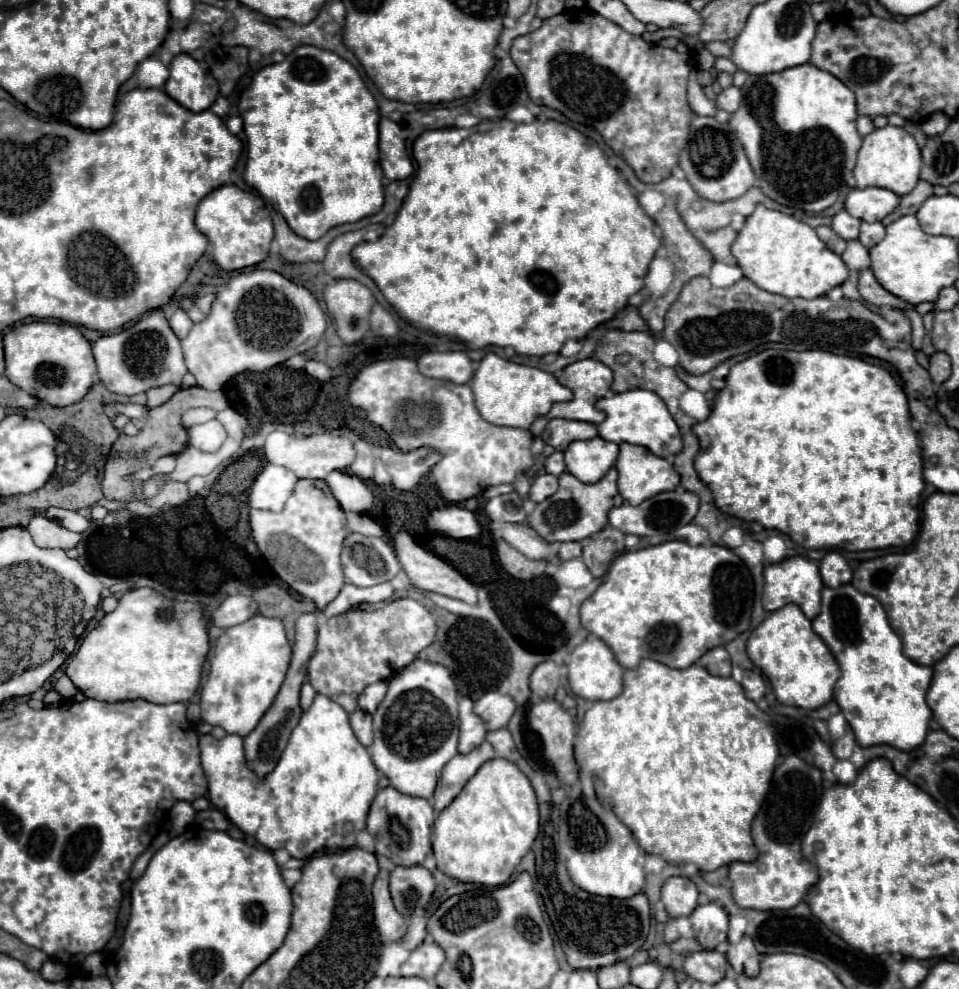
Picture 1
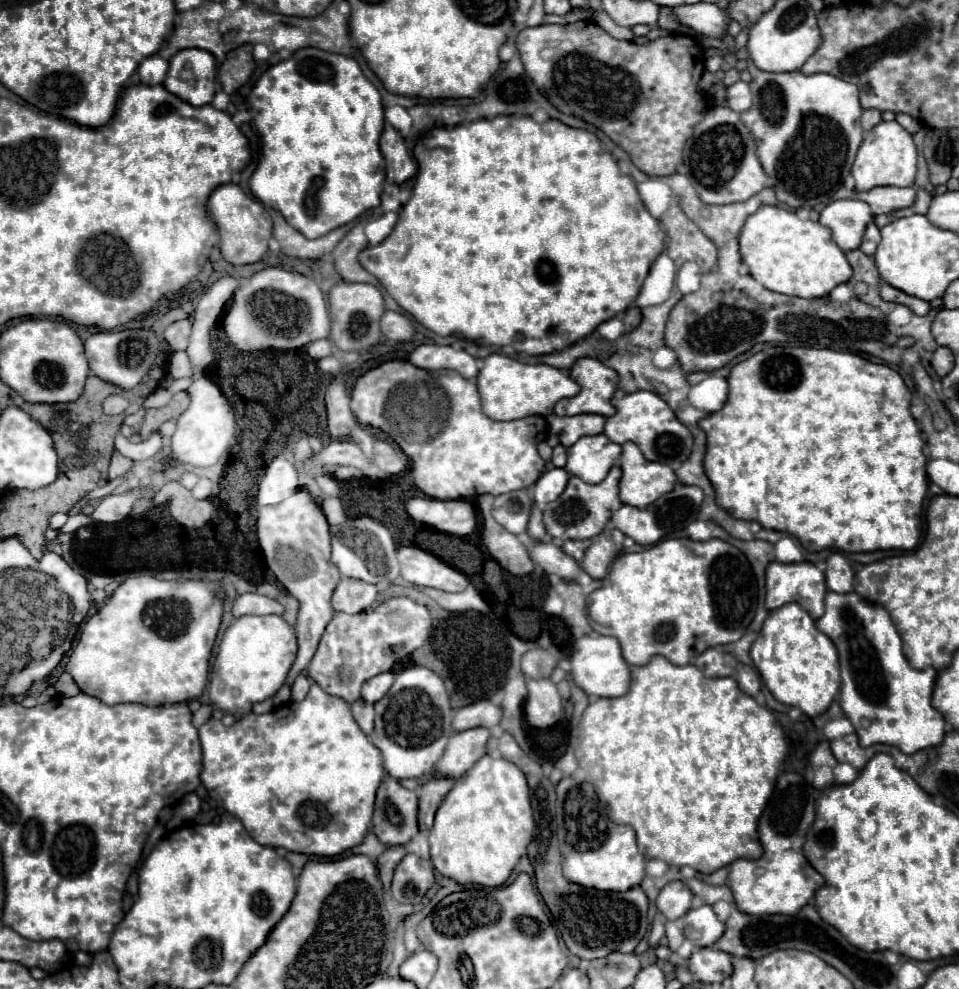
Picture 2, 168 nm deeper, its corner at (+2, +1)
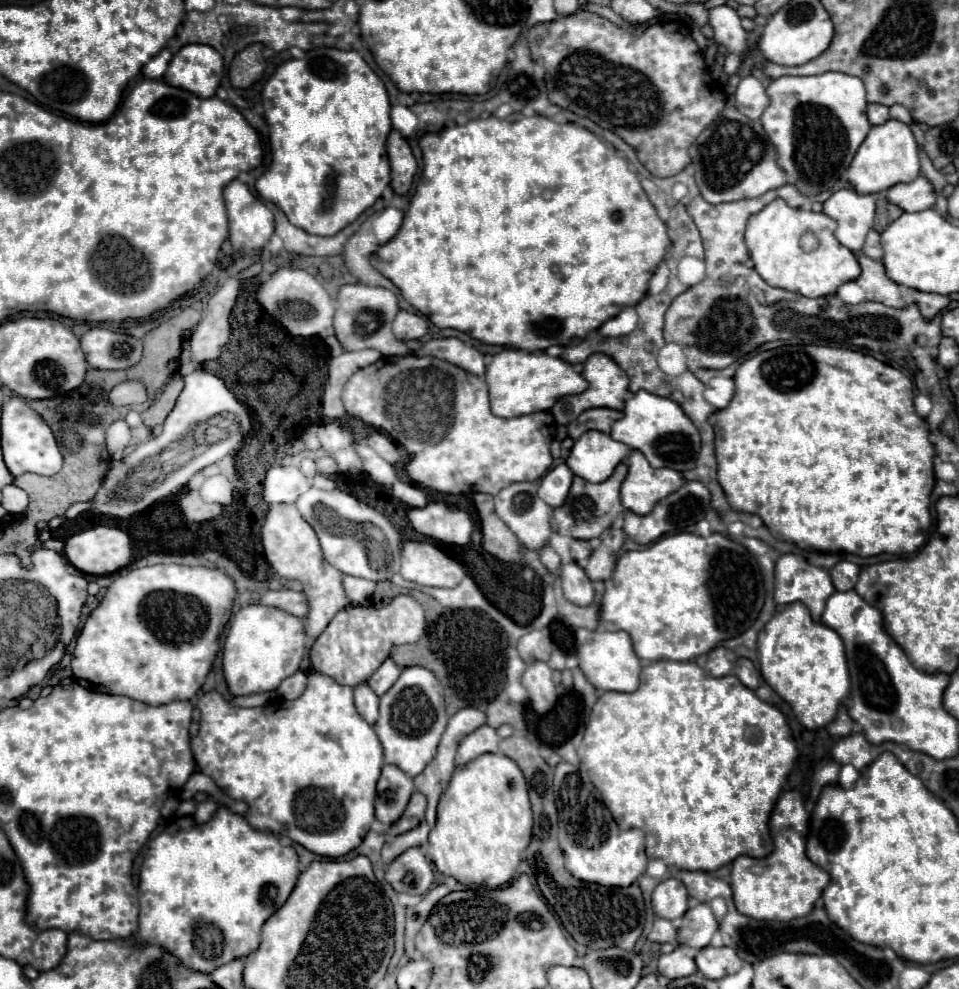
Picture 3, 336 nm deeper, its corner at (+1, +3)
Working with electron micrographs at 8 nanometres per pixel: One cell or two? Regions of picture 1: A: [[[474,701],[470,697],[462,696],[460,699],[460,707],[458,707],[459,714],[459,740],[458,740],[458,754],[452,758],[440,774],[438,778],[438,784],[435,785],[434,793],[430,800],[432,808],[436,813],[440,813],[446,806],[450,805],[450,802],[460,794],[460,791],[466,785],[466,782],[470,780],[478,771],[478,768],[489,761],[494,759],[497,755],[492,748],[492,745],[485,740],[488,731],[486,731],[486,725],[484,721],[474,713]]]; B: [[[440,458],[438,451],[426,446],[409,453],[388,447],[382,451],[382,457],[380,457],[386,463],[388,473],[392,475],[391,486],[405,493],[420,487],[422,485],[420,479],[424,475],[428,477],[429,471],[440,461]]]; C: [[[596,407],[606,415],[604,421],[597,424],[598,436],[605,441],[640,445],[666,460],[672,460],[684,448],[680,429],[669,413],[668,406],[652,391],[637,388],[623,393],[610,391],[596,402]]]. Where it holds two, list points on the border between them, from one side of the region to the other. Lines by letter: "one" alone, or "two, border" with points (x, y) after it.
A: two, border (485, 740), (476, 748), (458, 754)
B: one
C: one

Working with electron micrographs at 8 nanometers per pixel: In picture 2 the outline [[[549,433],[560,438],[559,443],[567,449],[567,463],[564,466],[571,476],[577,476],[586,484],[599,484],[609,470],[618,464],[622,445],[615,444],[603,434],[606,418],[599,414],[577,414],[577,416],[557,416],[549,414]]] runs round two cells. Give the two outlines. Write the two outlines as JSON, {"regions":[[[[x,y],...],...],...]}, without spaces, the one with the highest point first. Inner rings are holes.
{"regions":[[[[549,414],[549,433],[556,434],[560,438],[559,443],[565,446],[573,446],[579,438],[588,435],[602,434],[606,418],[599,414],[577,414],[577,416],[557,416]]],[[[603,433],[582,436],[567,449],[564,469],[586,484],[599,484],[609,470],[618,464],[621,452],[622,445],[615,444]]]]}

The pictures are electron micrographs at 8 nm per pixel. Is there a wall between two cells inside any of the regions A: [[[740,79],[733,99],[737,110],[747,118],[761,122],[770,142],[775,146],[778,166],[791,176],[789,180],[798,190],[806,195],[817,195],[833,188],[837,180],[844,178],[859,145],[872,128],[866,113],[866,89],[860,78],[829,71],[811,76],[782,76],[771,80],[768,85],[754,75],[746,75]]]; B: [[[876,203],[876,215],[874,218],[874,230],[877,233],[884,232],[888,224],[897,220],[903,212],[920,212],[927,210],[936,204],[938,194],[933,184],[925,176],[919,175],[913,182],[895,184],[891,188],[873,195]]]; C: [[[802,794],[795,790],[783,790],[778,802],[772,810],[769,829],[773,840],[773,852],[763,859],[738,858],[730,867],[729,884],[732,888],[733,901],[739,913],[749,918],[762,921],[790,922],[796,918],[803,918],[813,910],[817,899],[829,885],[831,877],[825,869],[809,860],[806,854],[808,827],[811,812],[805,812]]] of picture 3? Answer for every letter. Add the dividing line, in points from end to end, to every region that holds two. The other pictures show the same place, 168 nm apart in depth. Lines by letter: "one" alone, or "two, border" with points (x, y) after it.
A: two, border (766, 85), (765, 91), (768, 95), (769, 103), (762, 111), (760, 120)
B: two, border (884, 193), (890, 201), (904, 211)
C: one

